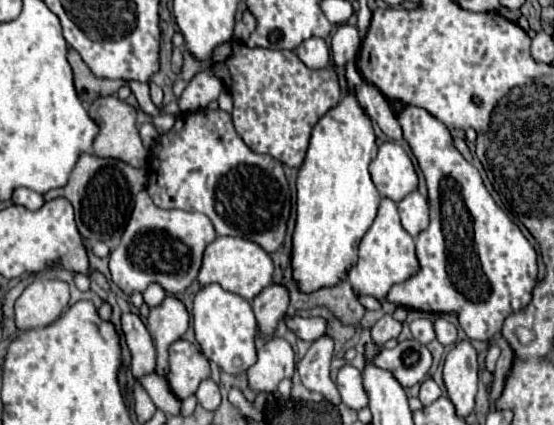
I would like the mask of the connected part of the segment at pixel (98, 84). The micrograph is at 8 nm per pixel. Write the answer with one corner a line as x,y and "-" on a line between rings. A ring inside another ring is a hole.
70,49
68,51
68,63
74,71
74,85
76,91
80,95
80,99
90,105
94,99
102,97
102,95
116,95
118,89
124,85
124,81
112,81
112,79
100,79
96,77
88,65
82,61
82,57
78,55
78,51

